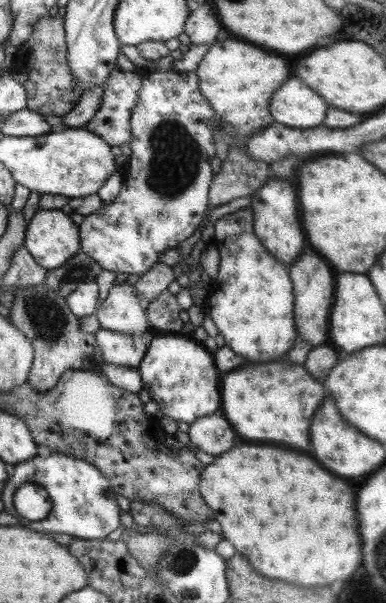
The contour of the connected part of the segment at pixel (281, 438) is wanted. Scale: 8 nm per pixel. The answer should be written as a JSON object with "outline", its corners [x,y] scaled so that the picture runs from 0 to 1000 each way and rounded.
{"outline":[[[751,597],[715,604],[632,604],[567,629],[570,677],[585,697],[627,726],[725,733],[762,743],[793,743],[803,690],[832,672],[845,648],[785,605]]]}

